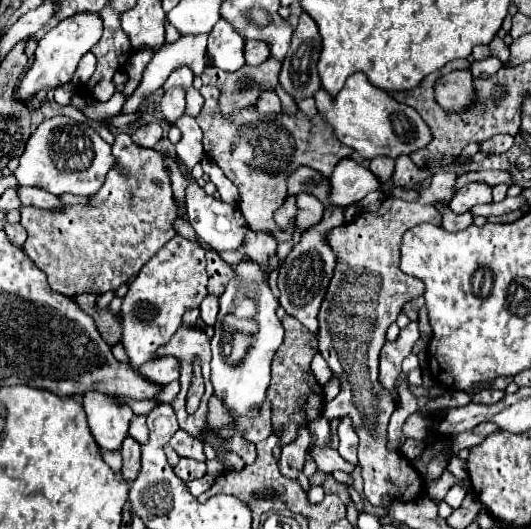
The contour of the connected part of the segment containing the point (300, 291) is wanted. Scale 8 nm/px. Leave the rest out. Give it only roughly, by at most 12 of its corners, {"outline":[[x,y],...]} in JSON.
{"outline":[[341,208],[303,234],[279,268],[279,302],[317,332],[337,256],[327,234]]}

